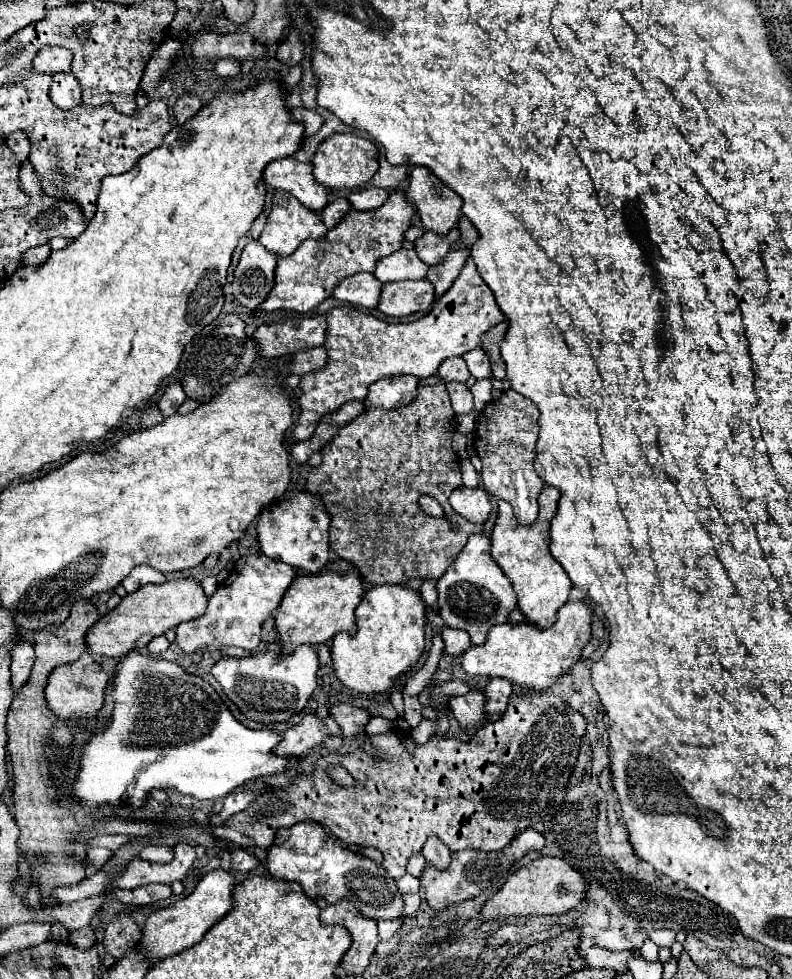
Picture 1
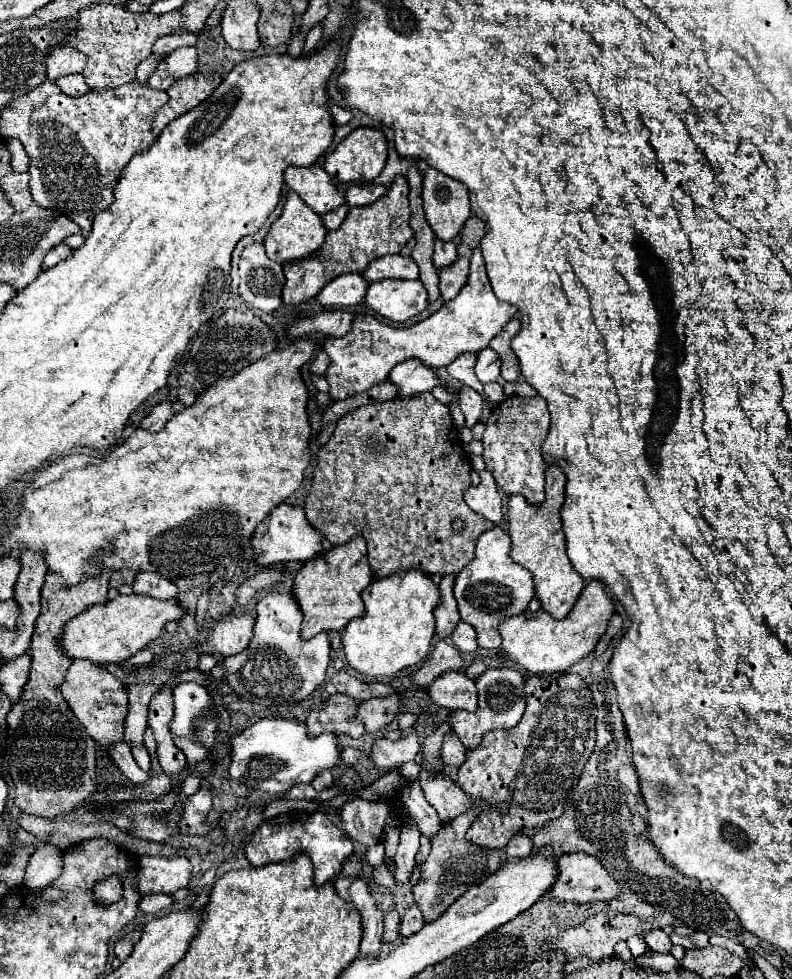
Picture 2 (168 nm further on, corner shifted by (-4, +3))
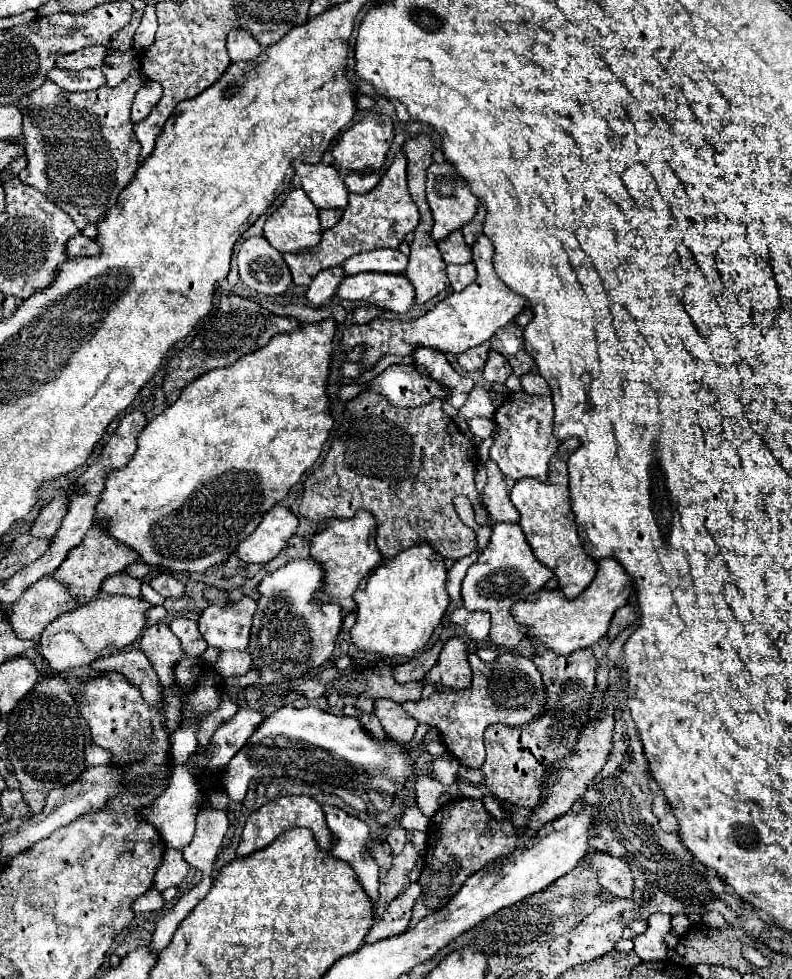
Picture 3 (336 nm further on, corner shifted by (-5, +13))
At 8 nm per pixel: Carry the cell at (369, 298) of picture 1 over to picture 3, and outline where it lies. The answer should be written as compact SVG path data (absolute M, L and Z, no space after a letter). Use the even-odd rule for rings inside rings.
M335 266L335 268L319 272L313 278L313 282L309 284L309 288L307 288L307 298L315 306L321 306L325 300L329 300L331 296L337 294L337 288L339 288L339 284L343 282L345 276L347 274L345 274L345 270L341 266Z

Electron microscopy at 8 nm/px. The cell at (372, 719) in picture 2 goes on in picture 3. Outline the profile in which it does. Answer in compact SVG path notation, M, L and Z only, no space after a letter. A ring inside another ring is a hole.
M377 698L375 702L375 710L373 714L379 718L383 730L397 742L405 744L411 742L415 736L415 728L417 728L417 720L413 720L401 704L393 704L387 698Z

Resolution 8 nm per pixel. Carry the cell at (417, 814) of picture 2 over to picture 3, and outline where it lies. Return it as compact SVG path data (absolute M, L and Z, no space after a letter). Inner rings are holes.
M345 706L344 715L355 717L361 725L372 735L375 741L385 742L388 739L387 734L383 730L379 719L372 713L364 713L352 706Z

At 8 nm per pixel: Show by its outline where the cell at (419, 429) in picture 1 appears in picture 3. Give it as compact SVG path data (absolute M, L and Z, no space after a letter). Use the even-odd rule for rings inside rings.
M361 392L349 400L325 460L305 480L299 514L321 524L329 518L349 520L357 510L371 512L377 520L375 542L385 560L417 544L429 544L451 560L471 554L477 548L475 530L459 520L453 498L465 494L473 502L479 526L487 526L491 518L473 482L475 446L441 410L441 404L443 400L433 398L417 408L397 408L373 392Z

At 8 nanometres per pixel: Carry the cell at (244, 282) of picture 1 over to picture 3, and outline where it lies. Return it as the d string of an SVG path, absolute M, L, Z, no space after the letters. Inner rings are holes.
M265 236L247 238L237 254L243 284L265 296L279 296L291 284L291 272L283 256L271 248Z

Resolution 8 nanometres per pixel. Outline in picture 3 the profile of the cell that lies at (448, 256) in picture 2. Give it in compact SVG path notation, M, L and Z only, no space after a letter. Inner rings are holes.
M461 230L451 232L447 238L439 240L437 246L447 264L467 264L471 260L471 248L465 244Z

